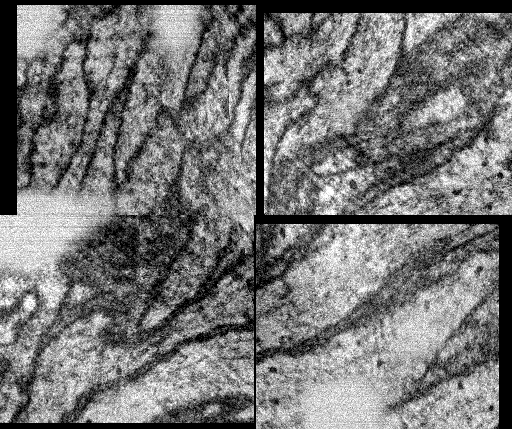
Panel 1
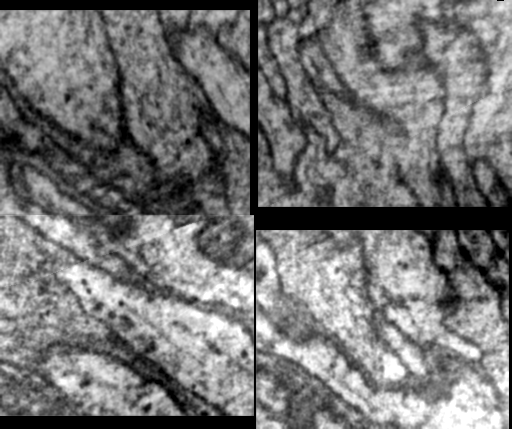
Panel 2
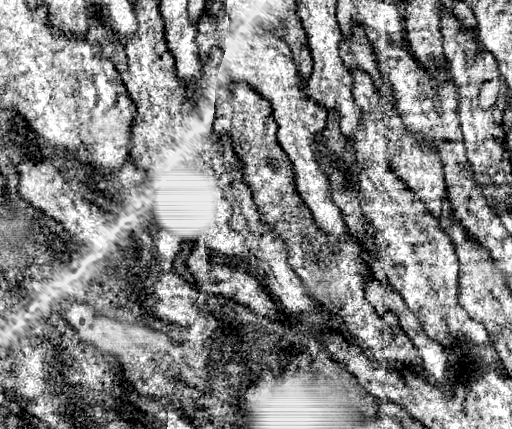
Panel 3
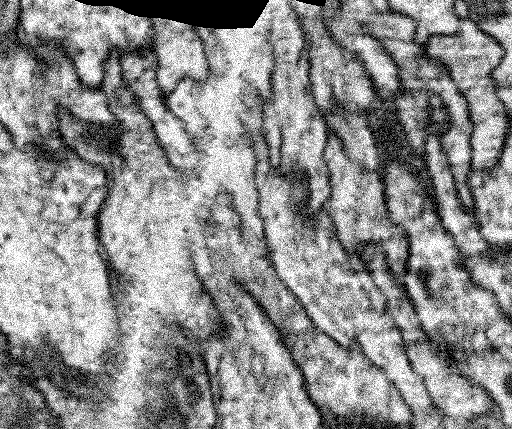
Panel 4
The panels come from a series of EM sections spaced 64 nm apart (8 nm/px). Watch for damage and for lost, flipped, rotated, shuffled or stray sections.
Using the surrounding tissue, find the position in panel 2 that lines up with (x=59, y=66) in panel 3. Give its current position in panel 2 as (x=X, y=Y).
(x=51, y=40)

